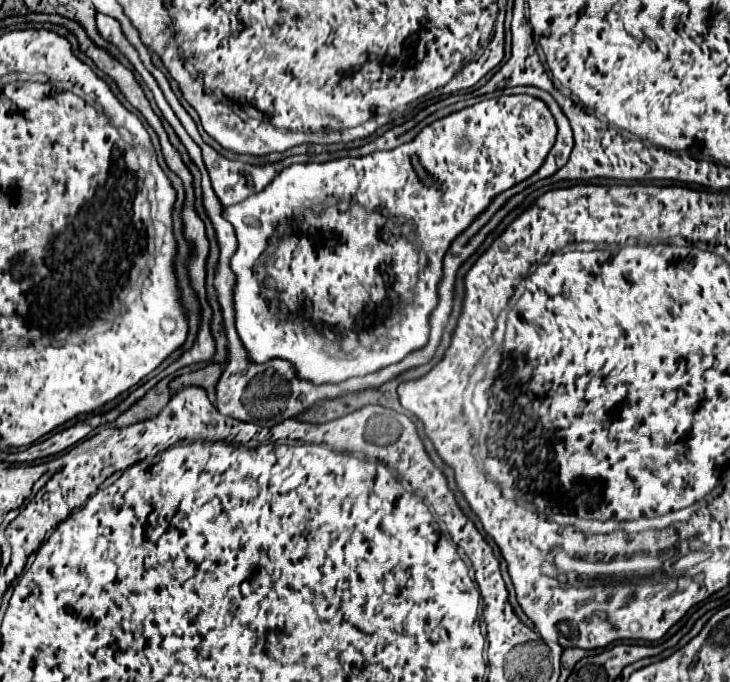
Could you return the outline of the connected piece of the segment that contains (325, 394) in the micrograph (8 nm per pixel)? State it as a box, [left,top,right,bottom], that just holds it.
[217,246,469,426]

